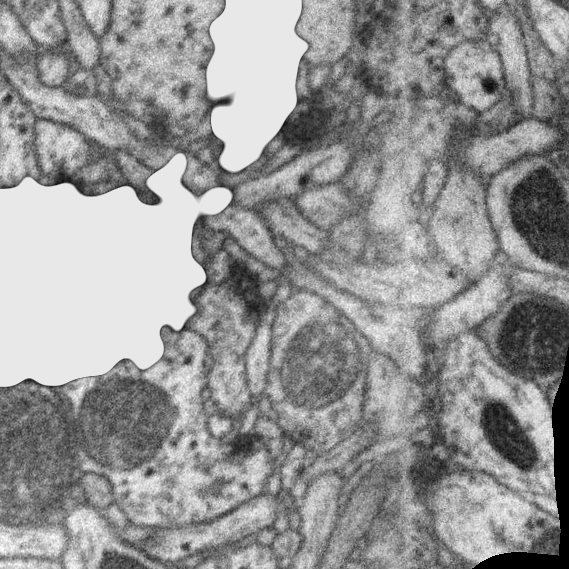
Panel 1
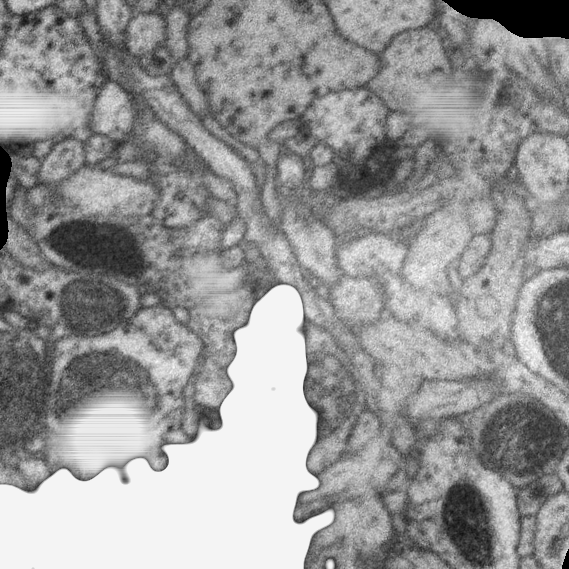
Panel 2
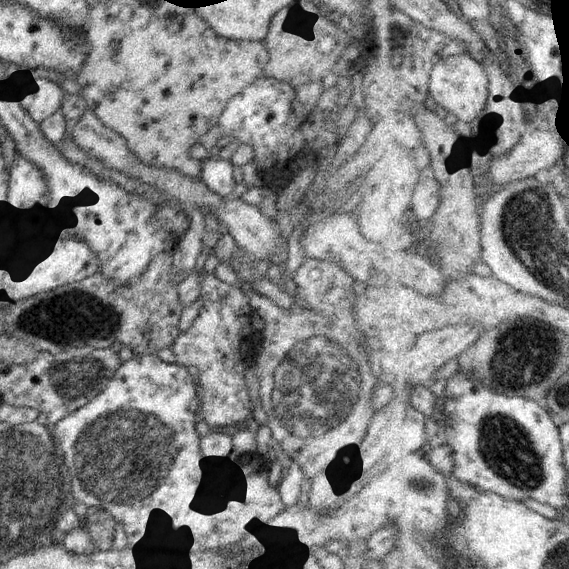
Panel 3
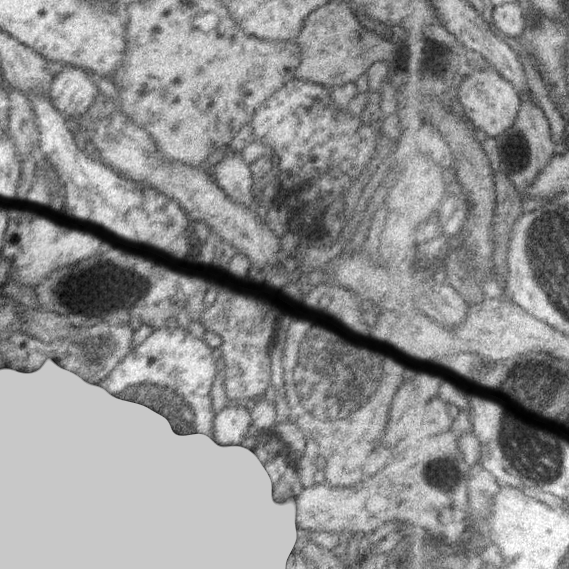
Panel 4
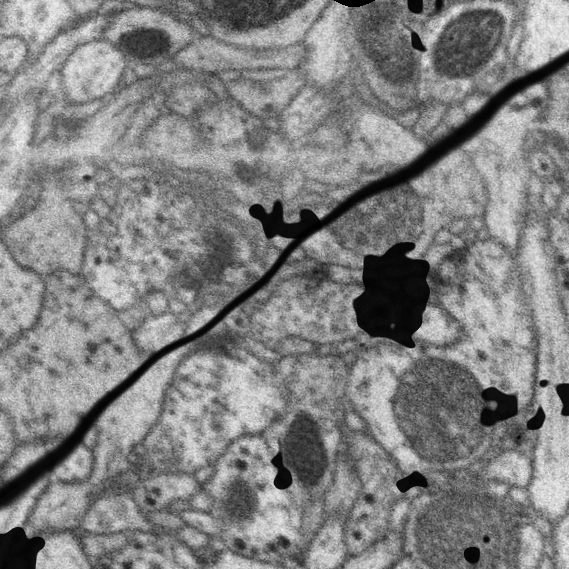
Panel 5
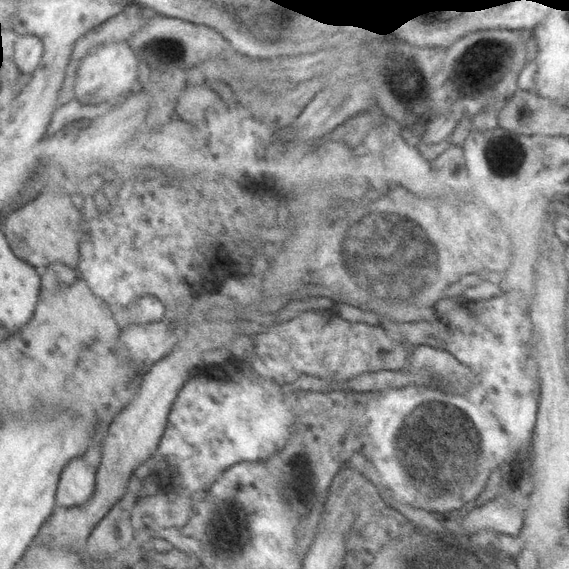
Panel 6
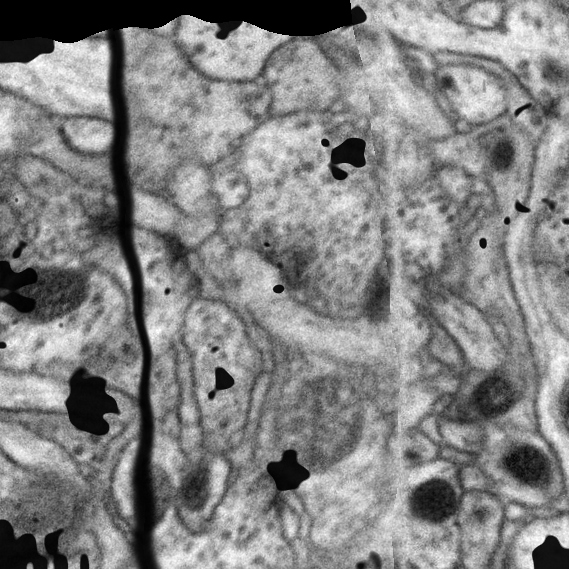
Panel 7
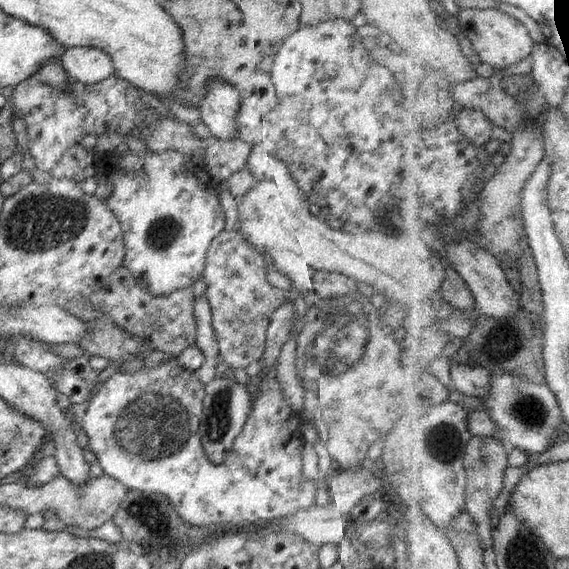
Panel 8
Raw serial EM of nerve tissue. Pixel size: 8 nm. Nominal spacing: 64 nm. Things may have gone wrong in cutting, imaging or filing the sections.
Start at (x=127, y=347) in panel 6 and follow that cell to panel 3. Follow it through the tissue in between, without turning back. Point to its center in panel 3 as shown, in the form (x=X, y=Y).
(x=218, y=175)

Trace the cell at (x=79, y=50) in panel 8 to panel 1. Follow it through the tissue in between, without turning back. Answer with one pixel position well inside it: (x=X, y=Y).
(x=53, y=66)

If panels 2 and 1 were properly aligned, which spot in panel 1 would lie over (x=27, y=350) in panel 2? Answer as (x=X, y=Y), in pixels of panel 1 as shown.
(x=38, y=401)

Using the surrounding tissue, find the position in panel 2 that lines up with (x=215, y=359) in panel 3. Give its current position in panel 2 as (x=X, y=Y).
(x=225, y=338)

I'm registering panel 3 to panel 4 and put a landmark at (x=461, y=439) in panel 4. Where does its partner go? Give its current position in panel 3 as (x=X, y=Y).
(x=443, y=451)

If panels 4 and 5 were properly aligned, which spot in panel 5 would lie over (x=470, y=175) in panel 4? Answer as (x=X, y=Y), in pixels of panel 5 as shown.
(x=168, y=92)

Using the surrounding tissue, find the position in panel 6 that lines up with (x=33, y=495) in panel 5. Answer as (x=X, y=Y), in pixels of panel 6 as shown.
(x=35, y=523)

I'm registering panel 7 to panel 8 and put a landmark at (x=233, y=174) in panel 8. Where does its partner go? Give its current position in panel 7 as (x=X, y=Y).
(x=204, y=242)

